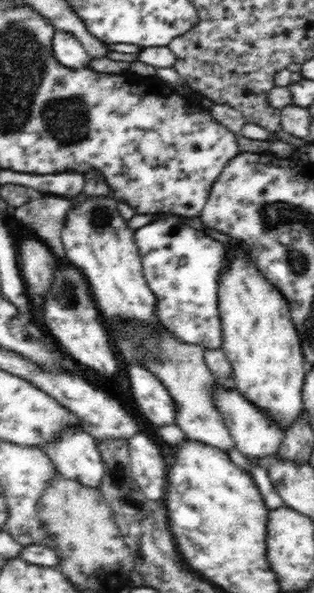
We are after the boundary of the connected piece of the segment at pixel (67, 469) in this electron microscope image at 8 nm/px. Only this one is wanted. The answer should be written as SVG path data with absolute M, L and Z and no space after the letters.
M74 429L64 432L56 441L38 446L46 451L48 458L55 464L56 472L70 480L77 480L81 485L99 488L105 473L104 461L102 460L96 439L83 429Z

